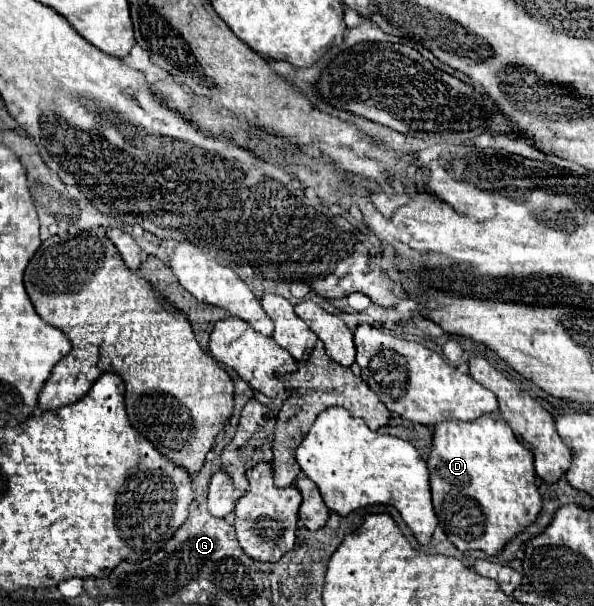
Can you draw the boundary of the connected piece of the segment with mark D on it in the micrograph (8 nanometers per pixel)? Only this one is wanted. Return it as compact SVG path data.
M499 412L483 414L471 422L437 424L427 468L439 526L459 550L499 554L507 540L529 526L541 510L533 454L515 438Z

